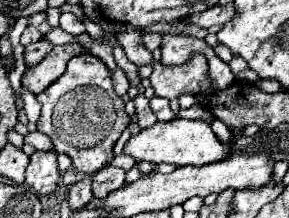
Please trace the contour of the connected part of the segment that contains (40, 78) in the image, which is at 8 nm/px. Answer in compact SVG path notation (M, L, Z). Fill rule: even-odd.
M72 42L72 44L64 44L64 46L56 46L38 66L28 68L26 74L22 76L22 84L24 88L28 88L32 94L42 92L46 86L50 86L58 76L64 74L66 70L66 62L74 56L80 56L84 52L82 44Z

